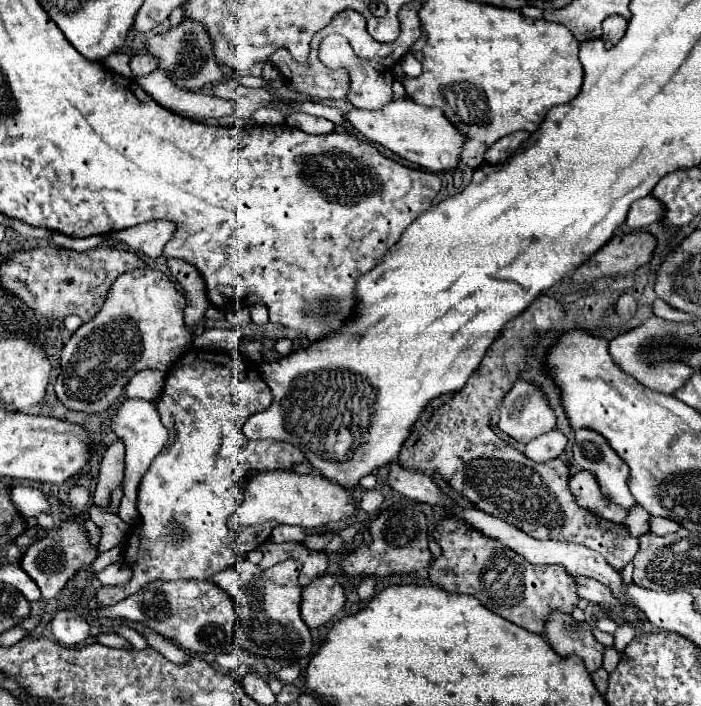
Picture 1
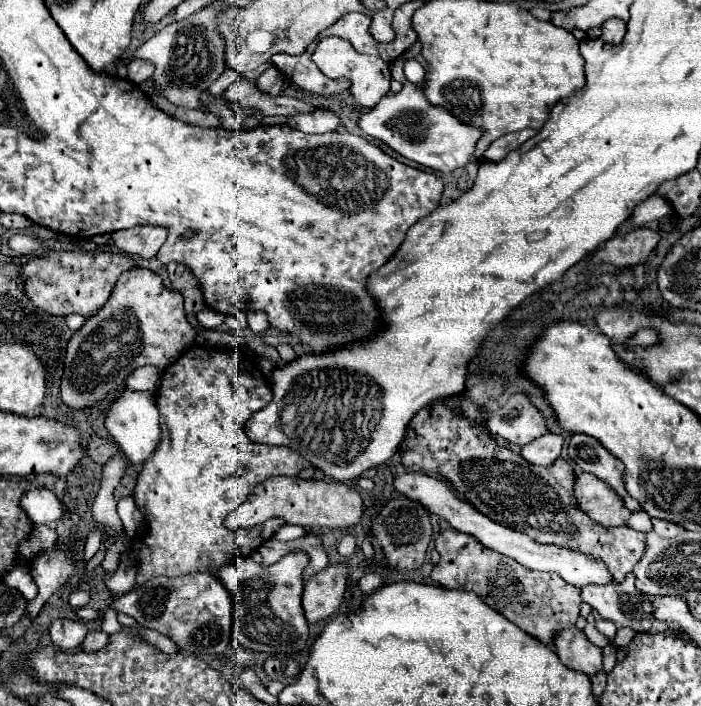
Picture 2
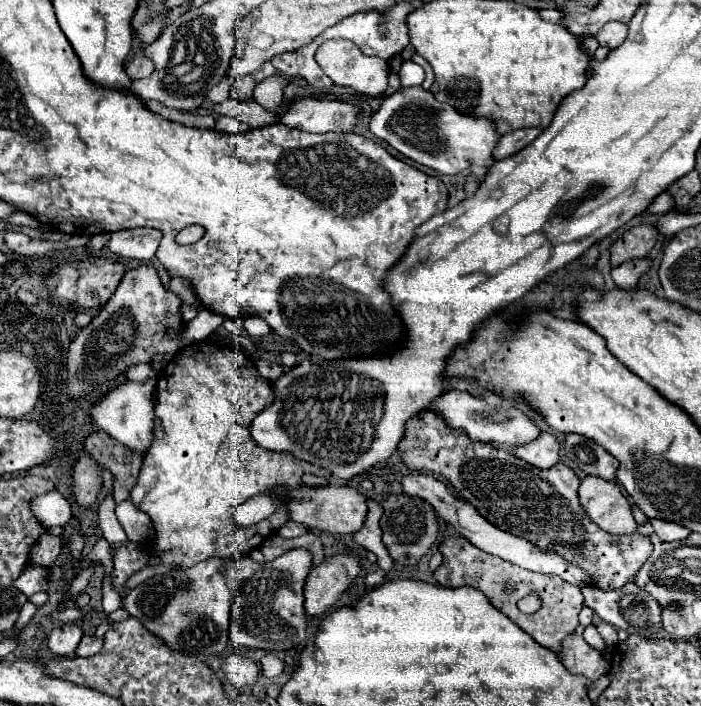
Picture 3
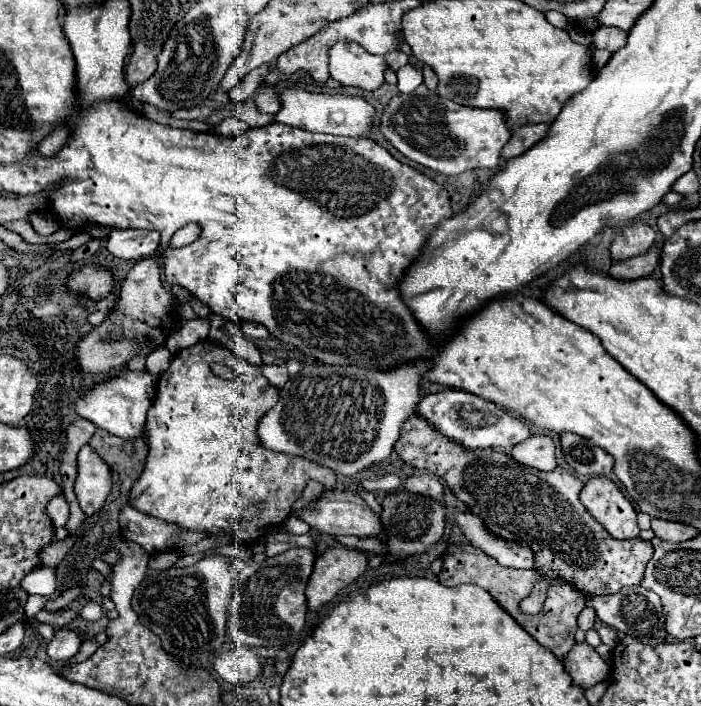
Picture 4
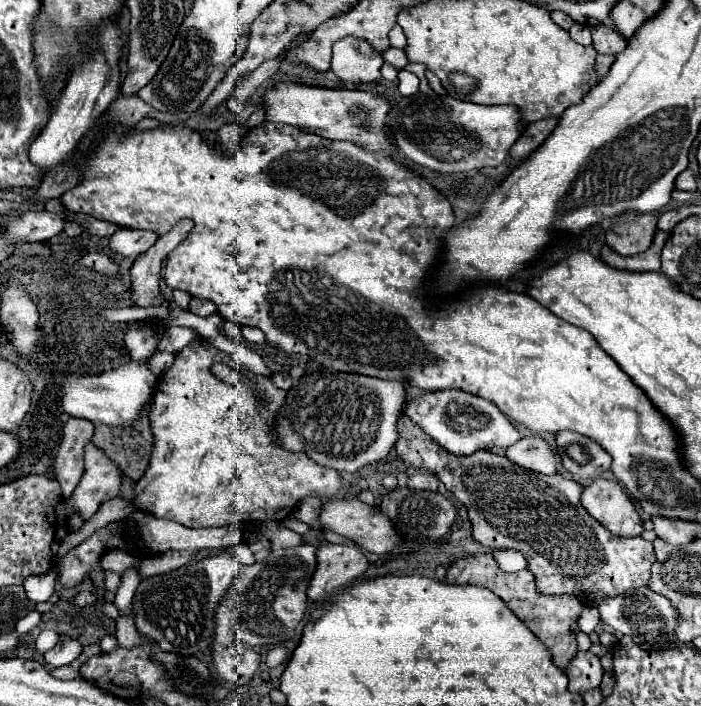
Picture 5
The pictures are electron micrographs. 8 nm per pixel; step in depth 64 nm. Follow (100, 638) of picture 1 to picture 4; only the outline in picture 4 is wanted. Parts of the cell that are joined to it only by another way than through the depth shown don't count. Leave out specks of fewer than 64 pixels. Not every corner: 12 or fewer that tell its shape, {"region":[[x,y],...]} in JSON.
{"region":[[86,640],[70,662],[82,662],[88,656],[92,656],[98,650],[96,640]]}

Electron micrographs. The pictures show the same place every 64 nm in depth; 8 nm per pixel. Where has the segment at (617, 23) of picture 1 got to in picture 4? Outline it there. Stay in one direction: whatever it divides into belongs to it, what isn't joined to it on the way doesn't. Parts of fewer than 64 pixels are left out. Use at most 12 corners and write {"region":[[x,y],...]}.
{"region":[[610,26],[592,32],[592,46],[616,52],[628,34]]}

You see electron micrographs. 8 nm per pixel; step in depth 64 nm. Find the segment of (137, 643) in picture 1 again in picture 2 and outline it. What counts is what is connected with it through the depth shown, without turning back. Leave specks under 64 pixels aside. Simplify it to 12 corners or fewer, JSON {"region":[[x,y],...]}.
{"region":[[106,608],[104,622],[100,626],[106,634],[120,632],[114,608]]}

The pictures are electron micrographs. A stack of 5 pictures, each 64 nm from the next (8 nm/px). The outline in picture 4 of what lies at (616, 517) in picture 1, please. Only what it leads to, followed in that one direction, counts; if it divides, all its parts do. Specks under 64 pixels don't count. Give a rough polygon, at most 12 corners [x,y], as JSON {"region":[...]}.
{"region":[[590,478],[580,500],[614,538],[640,534],[634,506],[612,480]]}

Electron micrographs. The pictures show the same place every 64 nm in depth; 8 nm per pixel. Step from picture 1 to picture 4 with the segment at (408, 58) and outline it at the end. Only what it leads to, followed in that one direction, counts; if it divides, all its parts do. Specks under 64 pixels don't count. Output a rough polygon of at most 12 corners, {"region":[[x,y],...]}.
{"region":[[410,66],[400,68],[398,90],[404,94],[420,86],[422,72]]}

